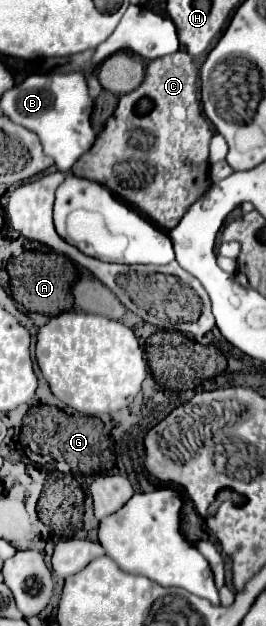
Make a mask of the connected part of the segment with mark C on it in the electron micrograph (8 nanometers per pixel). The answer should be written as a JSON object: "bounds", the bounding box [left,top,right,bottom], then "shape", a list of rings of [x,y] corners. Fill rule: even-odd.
{"bounds":[71,54,213,230],"shape":[[[173,54],[159,60],[153,60],[145,70],[145,80],[139,88],[119,98],[119,106],[113,112],[113,116],[107,120],[105,130],[93,144],[93,148],[79,158],[79,162],[71,168],[71,172],[79,178],[95,180],[109,190],[113,190],[115,196],[125,200],[127,204],[133,204],[137,210],[141,210],[149,220],[153,220],[163,230],[173,230],[183,214],[205,194],[209,186],[209,140],[213,136],[213,130],[207,122],[207,118],[201,112],[199,100],[197,100],[197,70],[193,60],[185,54]],[[141,98],[147,98],[153,102],[153,108],[145,114],[137,108],[137,102]]]}

